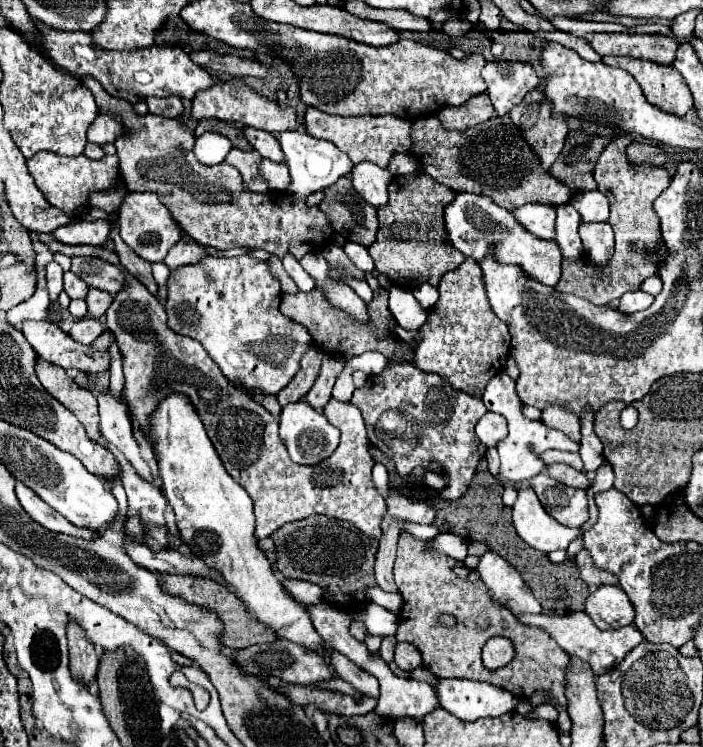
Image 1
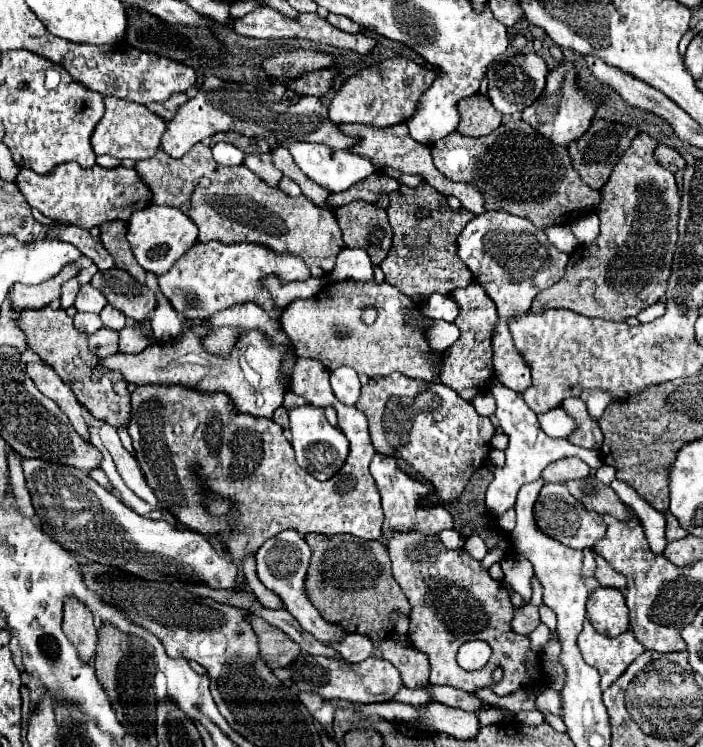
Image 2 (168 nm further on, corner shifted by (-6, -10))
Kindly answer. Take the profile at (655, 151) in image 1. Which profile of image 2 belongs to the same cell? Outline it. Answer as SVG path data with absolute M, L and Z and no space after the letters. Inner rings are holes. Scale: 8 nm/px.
M658 144L654 150L654 158L656 158L656 162L660 162L660 166L664 166L666 170L672 170L672 172L680 172L686 168L684 156L674 146L668 146L668 144Z

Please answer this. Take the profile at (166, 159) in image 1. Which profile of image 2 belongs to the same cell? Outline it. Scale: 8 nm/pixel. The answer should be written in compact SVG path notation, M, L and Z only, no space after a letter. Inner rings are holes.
M202 142L196 144L184 158L168 158L168 154L164 154L164 150L160 146L152 158L136 162L134 170L140 174L144 184L150 188L152 204L182 208L186 202L192 202L196 206L196 212L186 212L186 214L198 226L198 242L210 242L210 240L218 240L222 244L248 242L248 244L262 244L276 254L296 254L306 262L310 274L318 276L318 278L332 272L336 256L344 248L340 226L338 226L332 210L318 208L306 196L288 198L278 188L264 184L256 174L252 174L242 164L232 166L232 168L216 164L212 158L210 146L204 146Z

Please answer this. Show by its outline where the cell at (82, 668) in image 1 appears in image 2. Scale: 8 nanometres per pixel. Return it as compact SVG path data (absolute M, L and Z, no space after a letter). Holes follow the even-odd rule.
M70 598L64 604L64 634L68 636L68 640L76 646L80 660L82 662L90 662L96 654L96 642L98 642L98 634L96 634L96 626L92 622L92 614L84 608L82 602Z

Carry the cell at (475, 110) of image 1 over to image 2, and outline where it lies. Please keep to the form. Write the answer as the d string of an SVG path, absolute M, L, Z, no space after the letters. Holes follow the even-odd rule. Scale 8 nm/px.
M478 94L476 98L466 98L458 102L460 126L458 132L464 136L486 136L500 126L502 114L496 112L490 98Z

